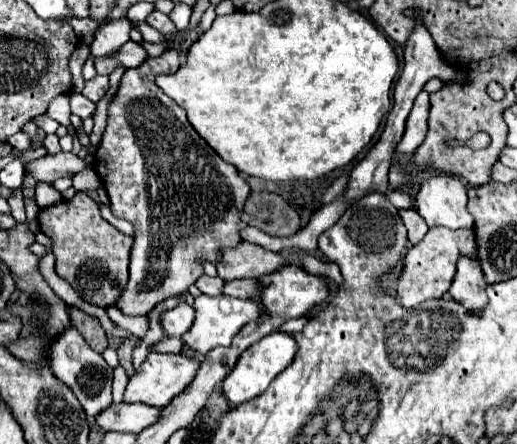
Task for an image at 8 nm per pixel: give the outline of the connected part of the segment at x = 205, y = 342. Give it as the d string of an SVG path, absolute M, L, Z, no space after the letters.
M199 295L199 297L195 297L193 309L195 309L195 321L193 321L191 329L181 337L181 341L183 341L185 347L195 351L197 355L205 355L219 345L227 347L229 341L233 339L233 335L245 323L249 323L253 319L259 319L259 315L261 315L259 305L251 303L249 299L233 299L233 297L227 297L227 295L217 295L217 297Z

